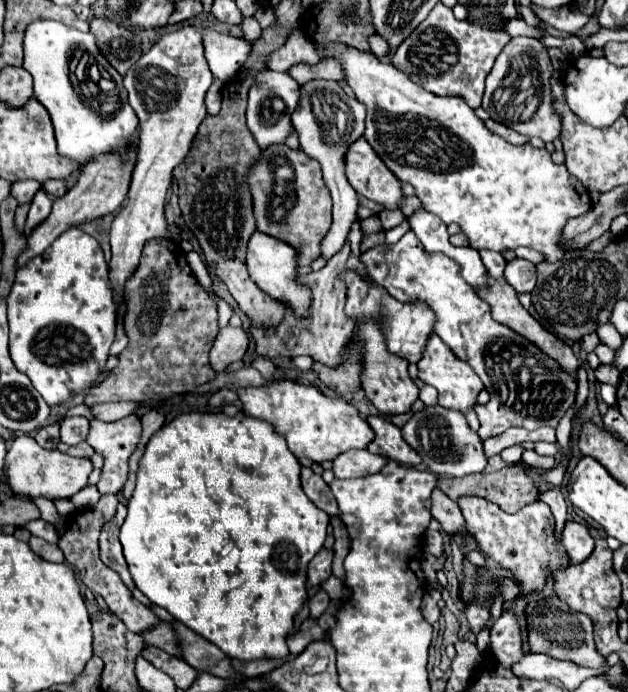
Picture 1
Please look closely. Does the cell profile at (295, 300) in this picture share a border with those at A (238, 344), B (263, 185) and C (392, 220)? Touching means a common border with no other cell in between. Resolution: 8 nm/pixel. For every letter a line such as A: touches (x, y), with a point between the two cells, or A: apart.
A: apart
B: touches (282, 240)
C: apart

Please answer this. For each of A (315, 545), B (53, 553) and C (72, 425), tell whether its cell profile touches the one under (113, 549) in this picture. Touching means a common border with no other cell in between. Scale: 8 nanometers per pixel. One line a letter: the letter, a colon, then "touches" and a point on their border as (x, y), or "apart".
A: touches (122, 548)
B: apart
C: apart

